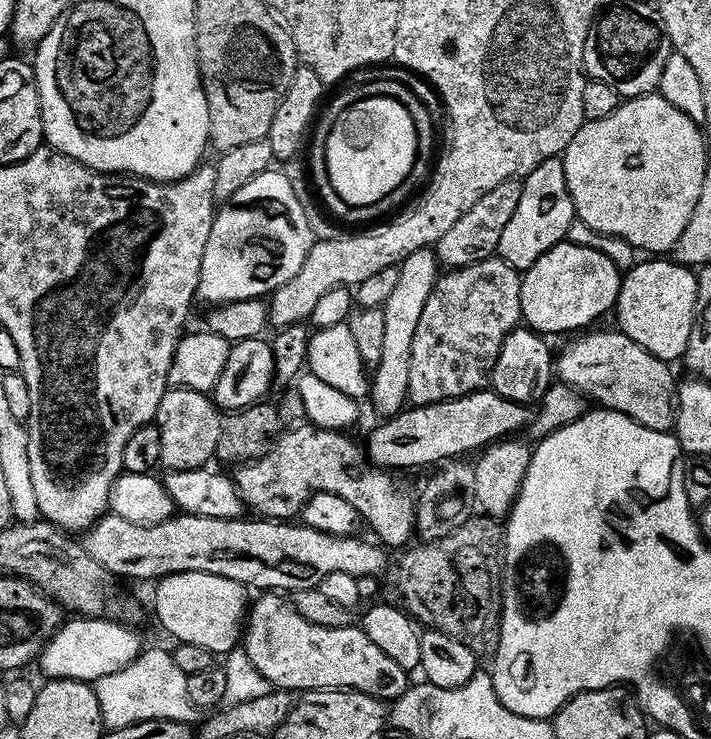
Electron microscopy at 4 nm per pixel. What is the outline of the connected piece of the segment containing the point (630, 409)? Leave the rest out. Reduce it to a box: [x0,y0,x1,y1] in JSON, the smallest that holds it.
[554,330,678,432]

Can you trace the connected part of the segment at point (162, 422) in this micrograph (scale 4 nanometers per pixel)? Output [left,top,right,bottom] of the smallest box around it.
[154,388,224,472]

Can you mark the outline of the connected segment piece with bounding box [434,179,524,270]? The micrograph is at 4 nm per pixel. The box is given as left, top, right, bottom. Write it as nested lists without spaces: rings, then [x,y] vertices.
[[[519,179],[507,180],[498,186],[498,190],[490,190],[482,202],[477,202],[470,214],[462,214],[462,219],[442,238],[434,251],[443,267],[448,270],[474,266],[478,262],[493,259],[500,251],[502,233],[518,211],[522,199],[523,183]]]

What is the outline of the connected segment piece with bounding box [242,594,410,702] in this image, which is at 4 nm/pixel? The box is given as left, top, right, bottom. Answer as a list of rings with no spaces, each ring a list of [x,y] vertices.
[[[264,594],[260,601],[251,605],[246,621],[246,631],[242,637],[243,651],[248,653],[250,662],[272,683],[273,689],[293,694],[305,692],[327,692],[329,690],[347,690],[361,692],[373,696],[375,700],[395,702],[406,694],[410,687],[410,674],[393,662],[366,638],[363,627],[353,626],[342,630],[326,630],[326,626],[314,626],[314,622],[306,622],[302,614],[298,614],[295,603],[288,604],[283,595]]]

